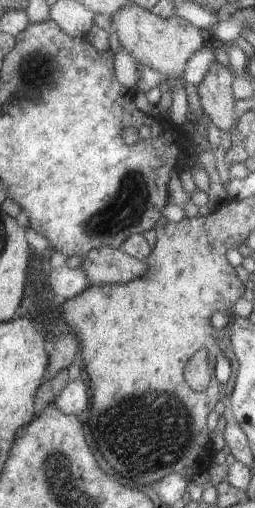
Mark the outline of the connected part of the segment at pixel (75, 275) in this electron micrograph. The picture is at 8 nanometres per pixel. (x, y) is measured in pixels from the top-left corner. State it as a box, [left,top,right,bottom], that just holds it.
[48,265,89,300]

